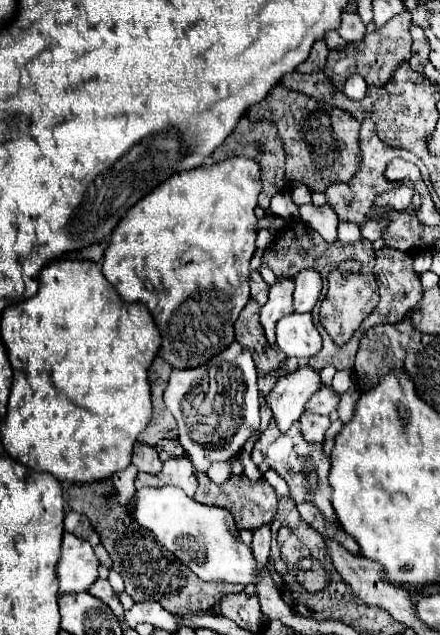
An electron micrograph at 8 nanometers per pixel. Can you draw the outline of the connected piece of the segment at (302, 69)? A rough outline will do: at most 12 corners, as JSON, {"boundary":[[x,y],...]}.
{"boundary":[[324,41],[314,43],[310,57],[298,73],[322,71],[328,57]]}

